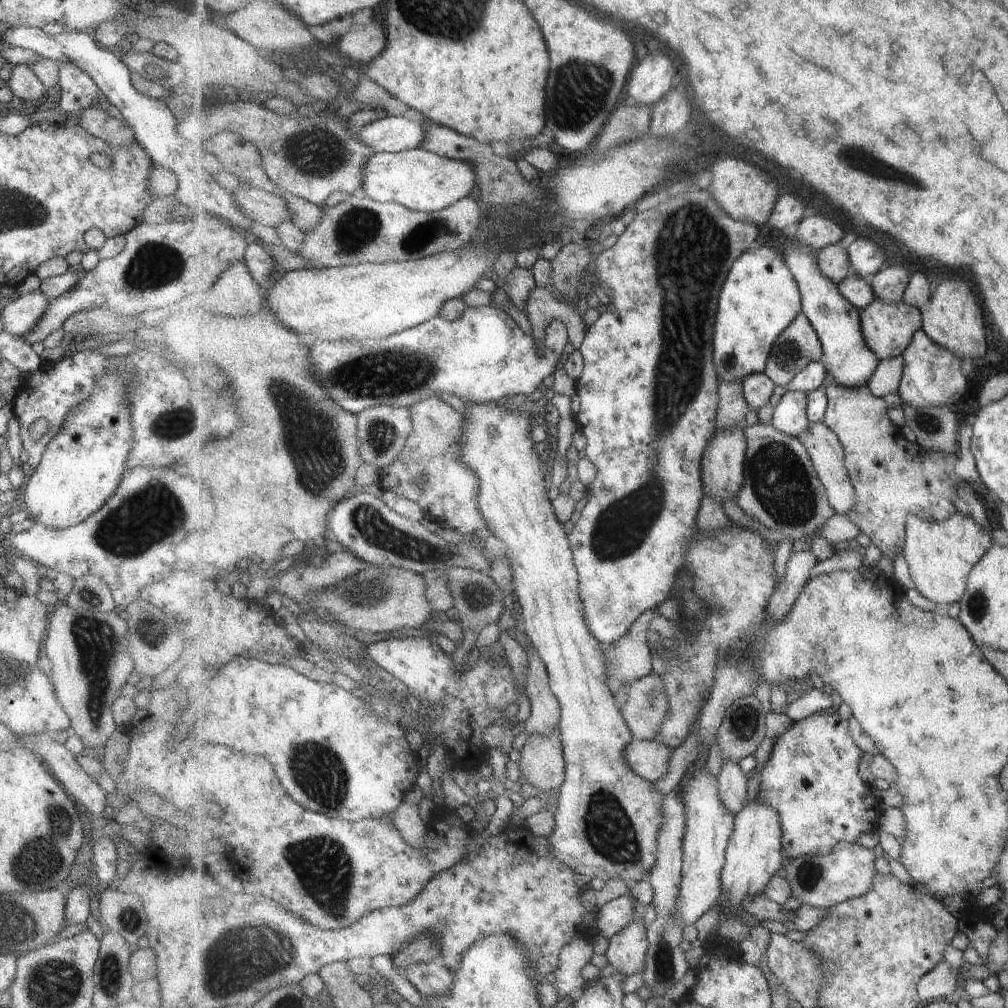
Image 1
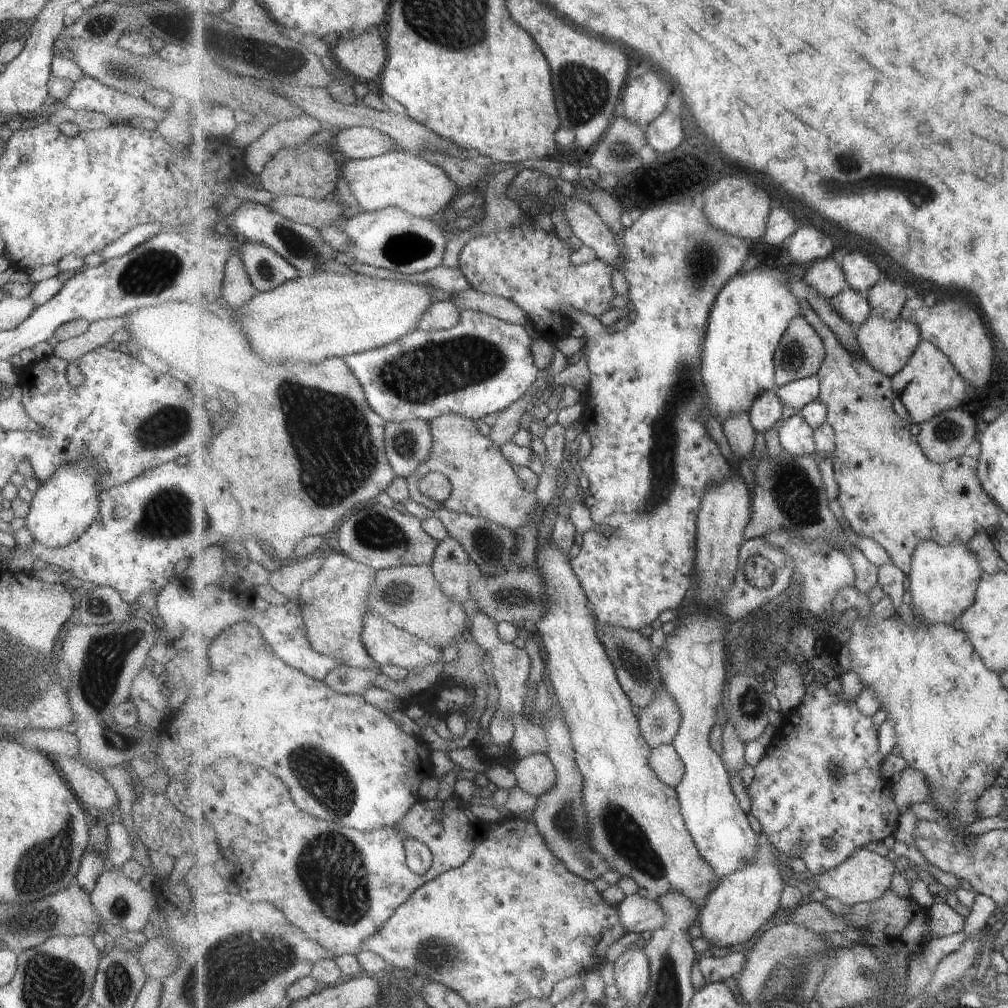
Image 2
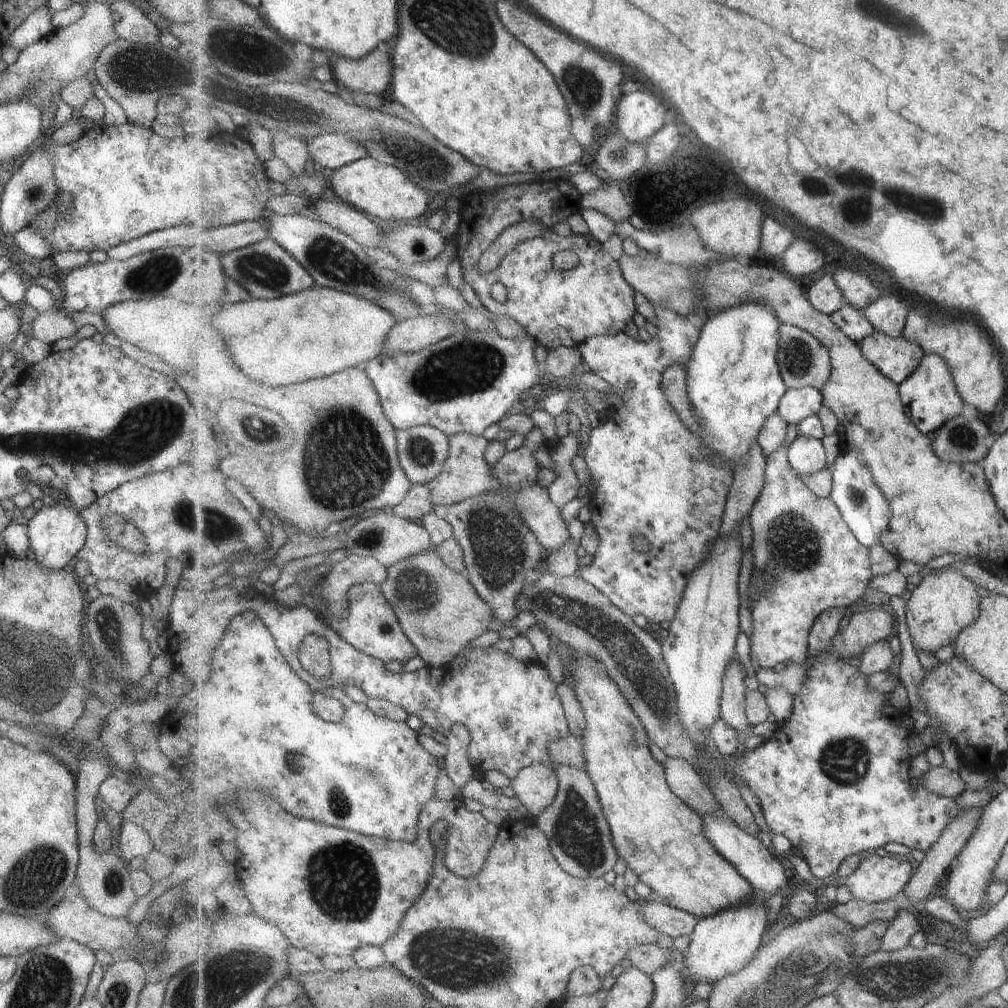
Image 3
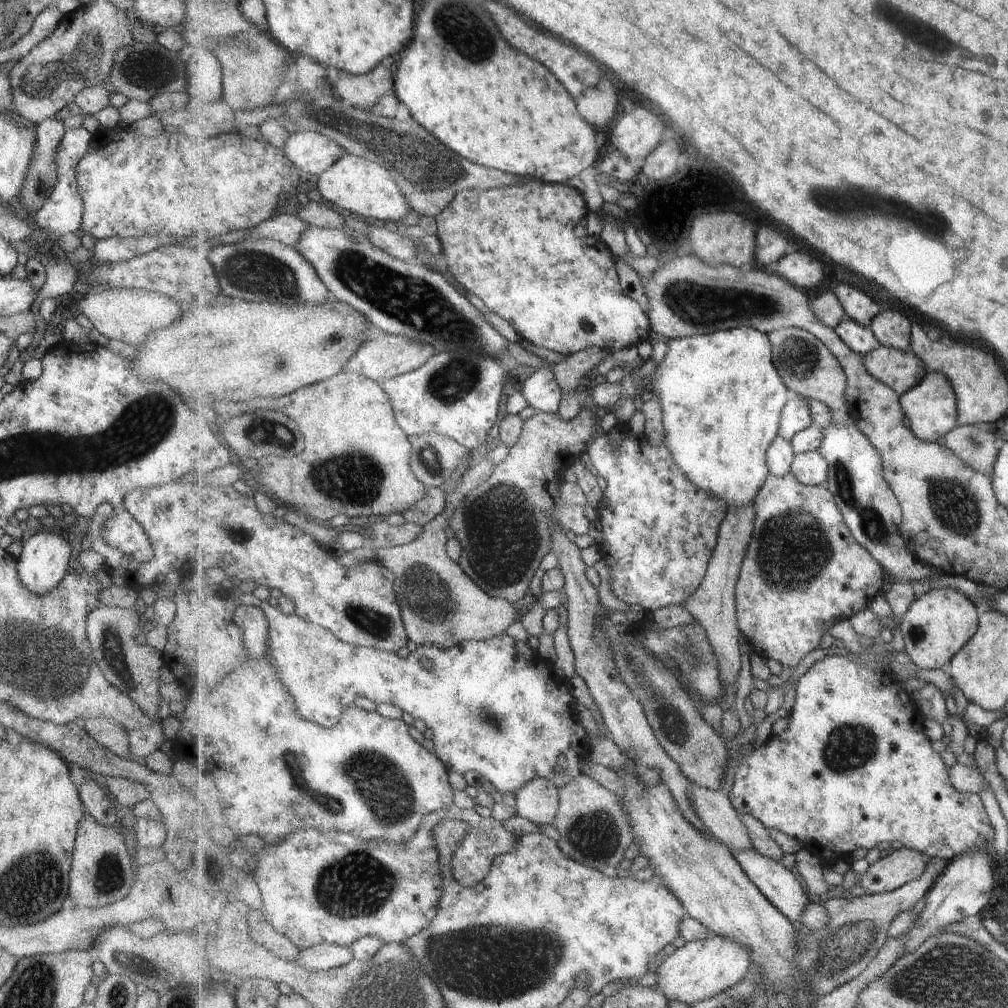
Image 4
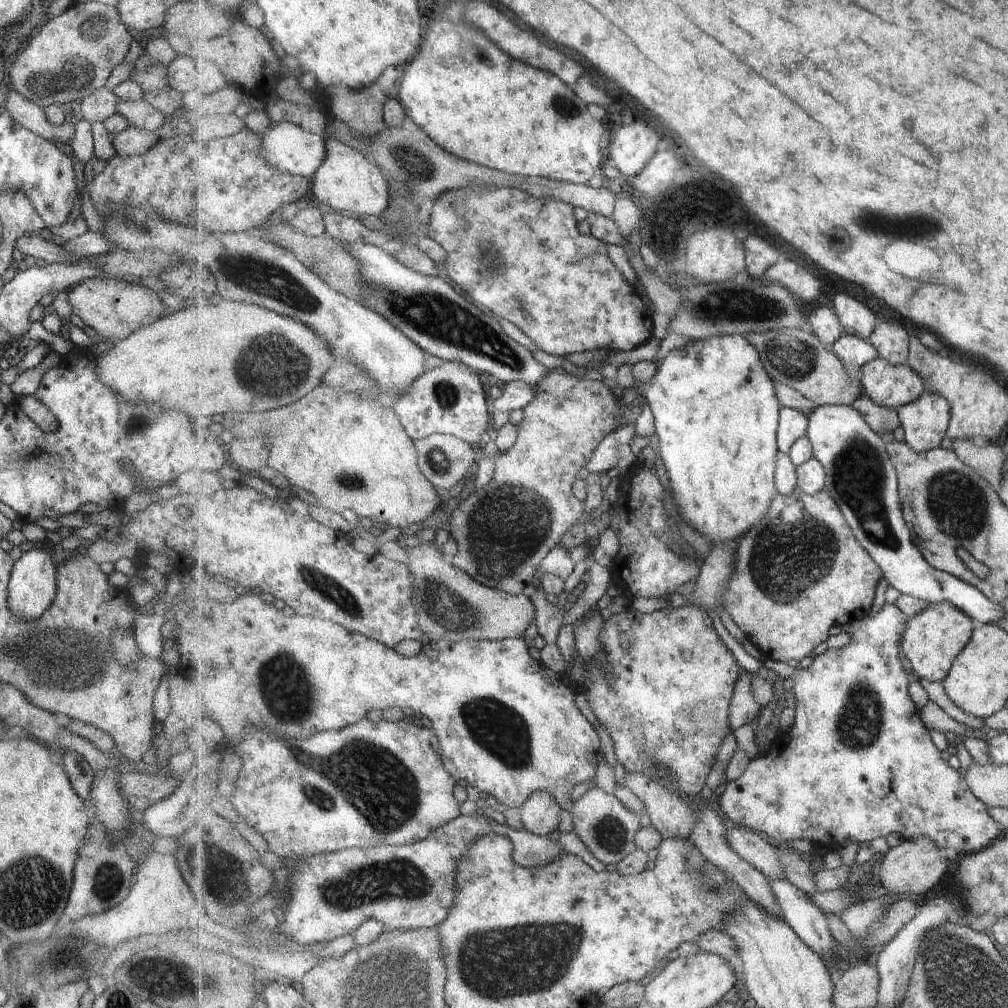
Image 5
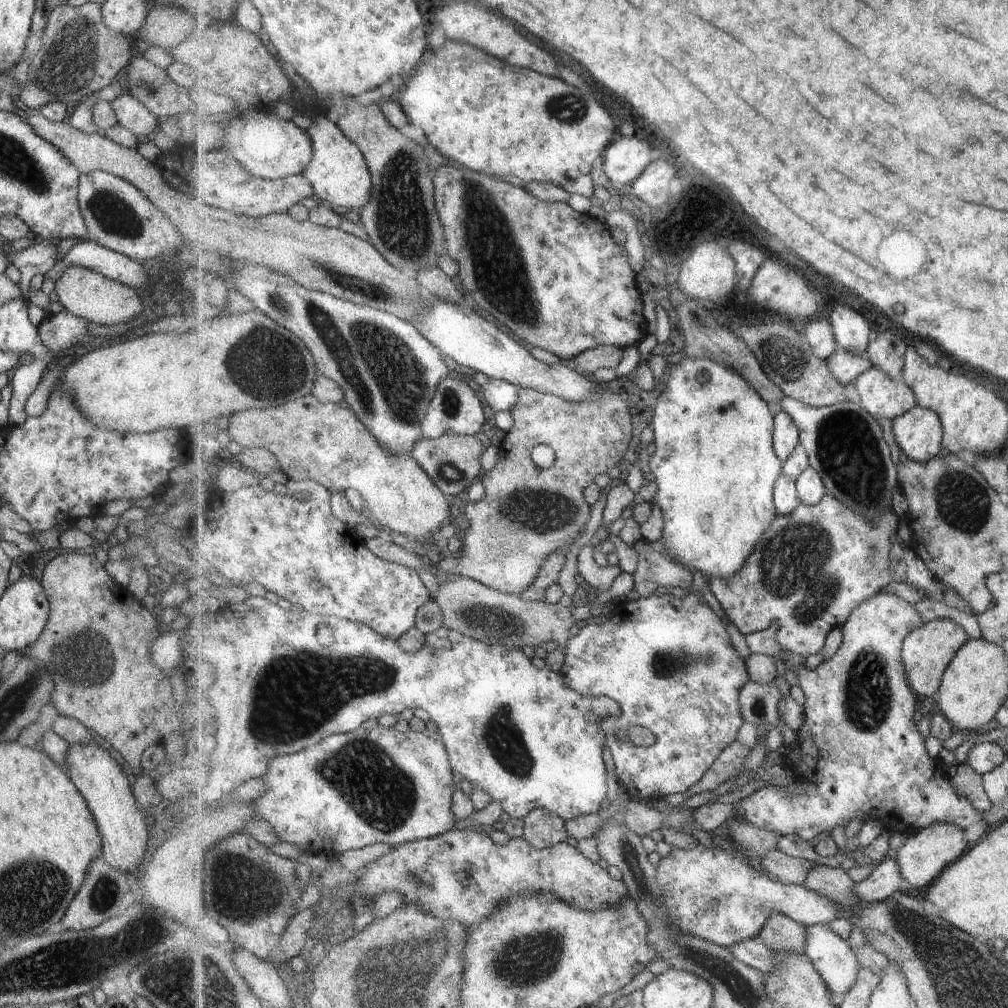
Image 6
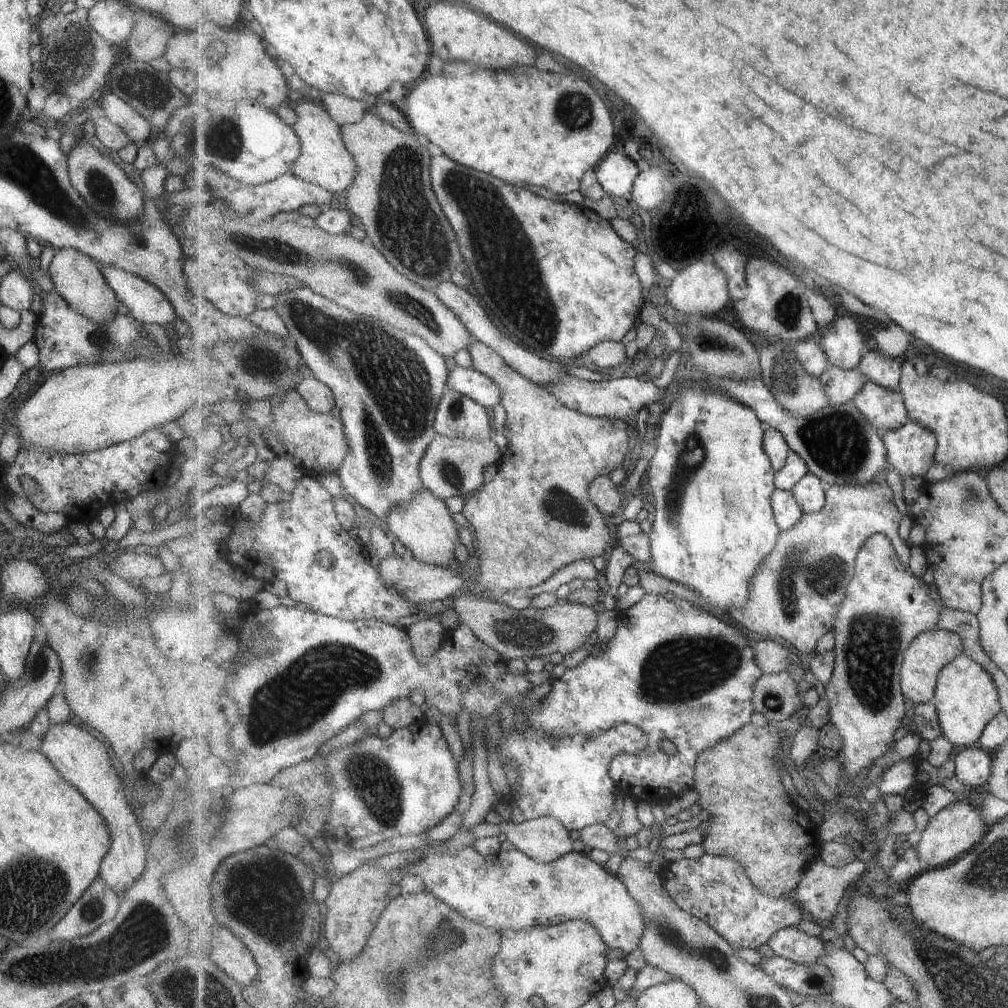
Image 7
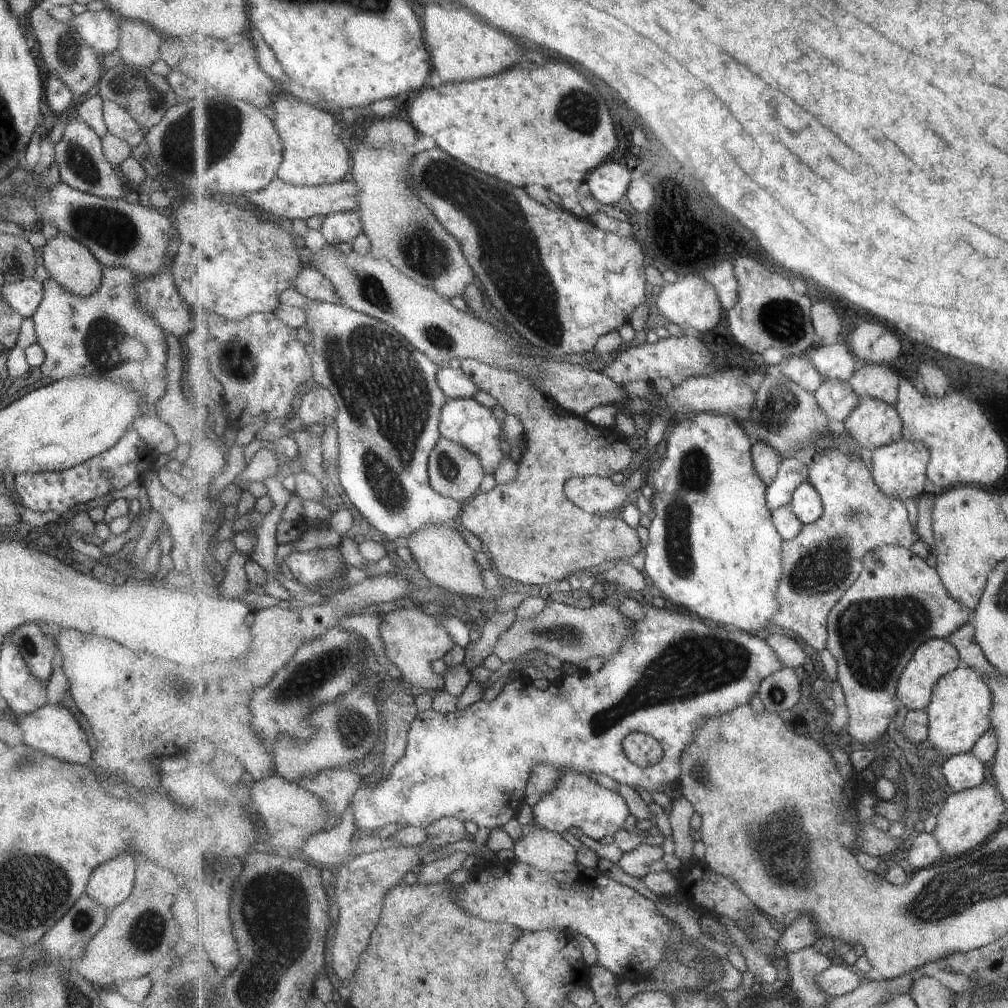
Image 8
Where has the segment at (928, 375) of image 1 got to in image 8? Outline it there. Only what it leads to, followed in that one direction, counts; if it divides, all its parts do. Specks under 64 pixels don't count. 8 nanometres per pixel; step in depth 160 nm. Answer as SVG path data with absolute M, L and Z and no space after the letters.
M902 438L899 442L872 450L872 475L887 496L903 502L909 498L918 500L924 493L923 486L927 482L930 460L931 451L924 442Z

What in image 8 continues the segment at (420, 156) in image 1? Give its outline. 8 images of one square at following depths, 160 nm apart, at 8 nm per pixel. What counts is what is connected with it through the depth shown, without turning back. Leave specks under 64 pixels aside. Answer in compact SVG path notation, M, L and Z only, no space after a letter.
M276 97L273 108L277 110L275 126L284 142L284 161L277 171L277 179L293 186L325 186L343 180L351 172L352 155L333 132L335 116L331 112L323 112L323 108L319 110L315 104L297 98Z

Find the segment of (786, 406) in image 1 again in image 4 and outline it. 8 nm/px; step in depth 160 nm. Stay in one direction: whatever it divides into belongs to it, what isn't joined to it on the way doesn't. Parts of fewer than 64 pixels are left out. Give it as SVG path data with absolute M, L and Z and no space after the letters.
M820 450L796 454L792 472L804 485L814 487L828 479L829 463Z

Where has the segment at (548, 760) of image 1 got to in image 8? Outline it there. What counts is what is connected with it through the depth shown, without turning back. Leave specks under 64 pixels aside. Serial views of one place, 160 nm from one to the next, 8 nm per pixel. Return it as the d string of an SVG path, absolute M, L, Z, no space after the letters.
M535 824L531 832L514 842L515 860L546 873L568 873L575 869L578 851L561 838L561 833Z

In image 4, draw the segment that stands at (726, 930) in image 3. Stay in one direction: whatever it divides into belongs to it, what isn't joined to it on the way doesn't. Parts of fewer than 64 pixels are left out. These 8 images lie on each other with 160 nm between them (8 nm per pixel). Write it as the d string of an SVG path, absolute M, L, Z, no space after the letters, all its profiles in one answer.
M713 934L704 941L687 942L667 956L656 970L656 983L661 985L663 994L669 1000L678 1000L693 1006L713 998L738 985L749 972L750 954L740 944Z

